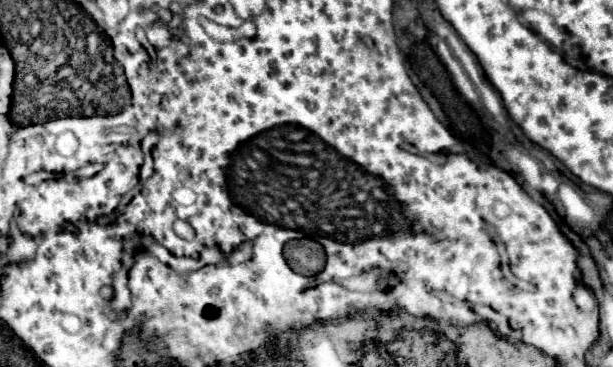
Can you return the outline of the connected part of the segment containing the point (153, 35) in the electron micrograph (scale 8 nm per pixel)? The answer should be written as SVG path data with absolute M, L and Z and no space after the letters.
M156 23L151 24L146 32L150 32L150 35L147 35L150 43L168 43L168 38L173 37L166 25L159 26Z

